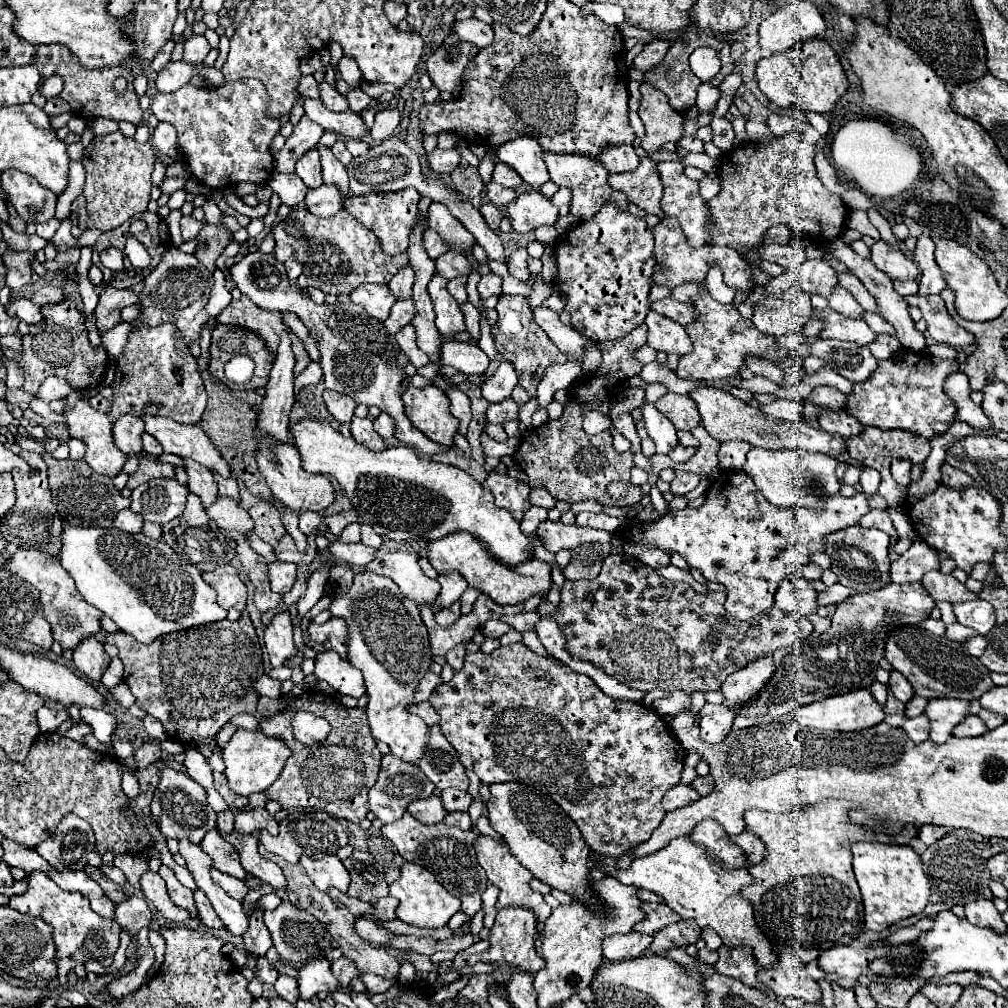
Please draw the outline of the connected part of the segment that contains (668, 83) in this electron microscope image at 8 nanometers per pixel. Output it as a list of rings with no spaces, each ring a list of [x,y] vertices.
[[[687,31],[681,39],[677,39],[671,45],[671,49],[667,51],[663,63],[645,75],[645,83],[651,83],[651,85],[659,87],[669,97],[669,103],[675,107],[675,111],[683,111],[683,109],[695,105],[695,95],[697,95],[695,91],[701,85],[701,79],[695,77],[695,73],[691,71],[691,67],[689,67],[689,55],[697,47],[713,47],[719,53],[719,57],[721,57],[721,71],[709,81],[711,85],[719,85],[725,79],[725,75],[729,75],[733,71],[733,61],[729,57],[729,43],[727,41],[721,41],[721,39],[717,39],[713,35],[707,35],[703,31]]]

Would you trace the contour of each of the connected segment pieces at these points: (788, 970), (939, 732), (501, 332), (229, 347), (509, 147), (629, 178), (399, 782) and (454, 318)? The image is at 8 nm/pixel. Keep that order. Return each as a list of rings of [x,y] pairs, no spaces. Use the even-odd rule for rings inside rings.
[[[779,957],[773,967],[761,969],[757,979],[781,999],[801,997],[807,1003],[821,1001],[821,987],[807,975],[805,963],[799,957]]]
[[[949,697],[931,699],[923,711],[931,721],[929,739],[935,743],[945,743],[953,727],[967,715],[967,707],[969,701],[963,699],[949,699]]]
[[[503,293],[503,295],[499,295],[499,303],[495,309],[499,313],[497,323],[491,327],[495,347],[505,357],[505,361],[515,365],[519,385],[535,399],[537,385],[539,385],[545,369],[553,363],[565,363],[565,355],[561,355],[561,351],[545,337],[541,327],[537,327],[537,323],[533,321],[533,313],[527,305],[527,299],[523,295],[505,295]]]
[[[217,323],[213,327],[211,347],[209,347],[209,373],[211,373],[211,377],[219,379],[221,383],[225,383],[231,389],[251,391],[251,389],[267,385],[271,367],[273,367],[273,355],[265,347],[261,337],[257,337],[255,333],[251,333],[247,329],[233,327],[233,325]],[[235,355],[247,355],[255,363],[253,377],[243,385],[231,385],[223,373],[225,363]]]
[[[519,137],[509,143],[503,143],[495,149],[495,155],[501,163],[507,163],[513,167],[519,177],[531,185],[533,189],[539,189],[543,183],[549,181],[549,173],[543,161],[543,149],[537,143],[537,139],[531,137]]]
[[[649,157],[641,159],[641,165],[631,173],[609,175],[609,187],[625,193],[627,201],[639,209],[663,217],[663,211],[659,207],[663,185],[657,175],[657,165]]]
[[[385,755],[381,761],[381,771],[377,777],[377,783],[369,789],[369,807],[377,815],[377,819],[385,823],[393,823],[401,819],[401,815],[407,811],[407,805],[415,799],[427,799],[433,795],[435,785],[425,779],[425,775],[419,771],[417,765],[405,763],[393,755]]]
[[[433,275],[429,283],[429,295],[435,309],[435,325],[445,339],[453,339],[465,331],[465,319],[457,301],[447,291],[447,281],[441,275]]]

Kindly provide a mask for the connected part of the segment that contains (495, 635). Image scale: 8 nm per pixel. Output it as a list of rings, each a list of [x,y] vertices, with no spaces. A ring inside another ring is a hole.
[[[489,621],[489,623],[485,623],[485,627],[483,627],[483,635],[485,637],[491,637],[491,639],[499,639],[499,637],[503,637],[505,633],[509,633],[513,627],[509,627],[507,623],[503,623],[503,621]]]

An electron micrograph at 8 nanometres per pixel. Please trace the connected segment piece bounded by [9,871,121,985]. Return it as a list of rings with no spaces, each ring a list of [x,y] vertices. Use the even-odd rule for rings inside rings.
[[[35,871],[29,875],[29,889],[23,895],[11,897],[9,907],[21,907],[23,913],[29,913],[33,917],[41,917],[45,923],[53,927],[53,939],[57,945],[57,967],[59,967],[59,981],[61,985],[67,985],[67,973],[75,965],[87,963],[89,959],[101,963],[103,967],[109,967],[113,963],[113,955],[119,947],[119,927],[117,921],[105,919],[97,915],[89,899],[81,893],[63,891],[55,881],[51,881],[45,873]]]

